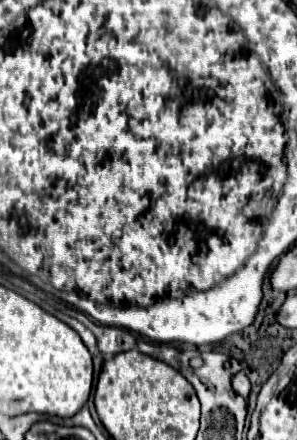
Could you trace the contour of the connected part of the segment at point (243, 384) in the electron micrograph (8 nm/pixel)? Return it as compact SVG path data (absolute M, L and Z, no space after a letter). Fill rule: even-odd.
M240 372L240 374L236 374L236 376L232 378L232 386L234 386L234 390L236 390L238 394L242 394L242 398L248 398L250 388L252 388L252 384L250 384L250 380L248 380L248 376L246 376L244 372Z

